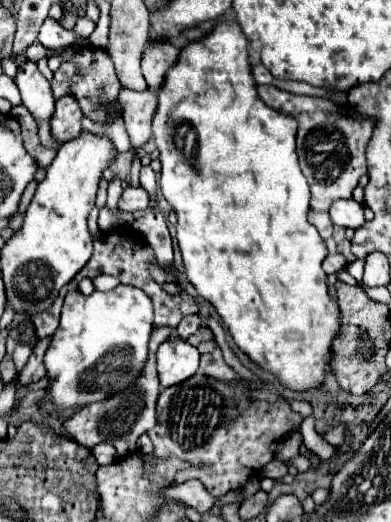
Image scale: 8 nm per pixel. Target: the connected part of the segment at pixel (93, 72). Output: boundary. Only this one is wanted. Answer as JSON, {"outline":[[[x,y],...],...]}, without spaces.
{"outline":[[[84,46],[80,48],[78,52],[74,52],[72,56],[64,58],[58,72],[54,72],[54,78],[52,78],[52,94],[54,98],[62,98],[66,94],[74,96],[80,104],[80,110],[88,116],[88,118],[96,118],[96,112],[94,112],[94,102],[100,94],[100,86],[104,86],[104,92],[106,94],[116,94],[118,88],[120,88],[120,82],[118,82],[118,76],[114,72],[114,64],[112,64],[112,58],[110,54],[104,50],[104,48],[94,48],[94,46]]]}

